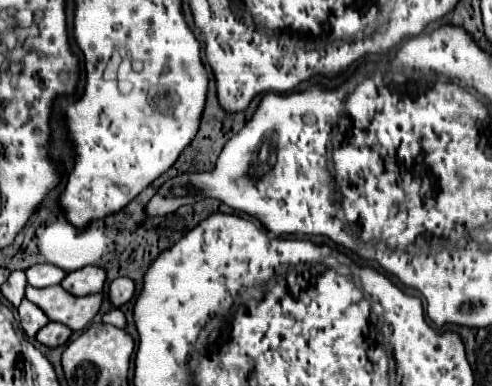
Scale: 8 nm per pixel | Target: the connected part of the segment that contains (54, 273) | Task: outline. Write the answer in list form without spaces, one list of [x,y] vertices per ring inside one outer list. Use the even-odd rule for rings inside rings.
[[[33,265],[25,271],[25,275],[31,287],[51,287],[61,283],[61,279],[65,277],[65,271],[57,269],[55,265]]]

